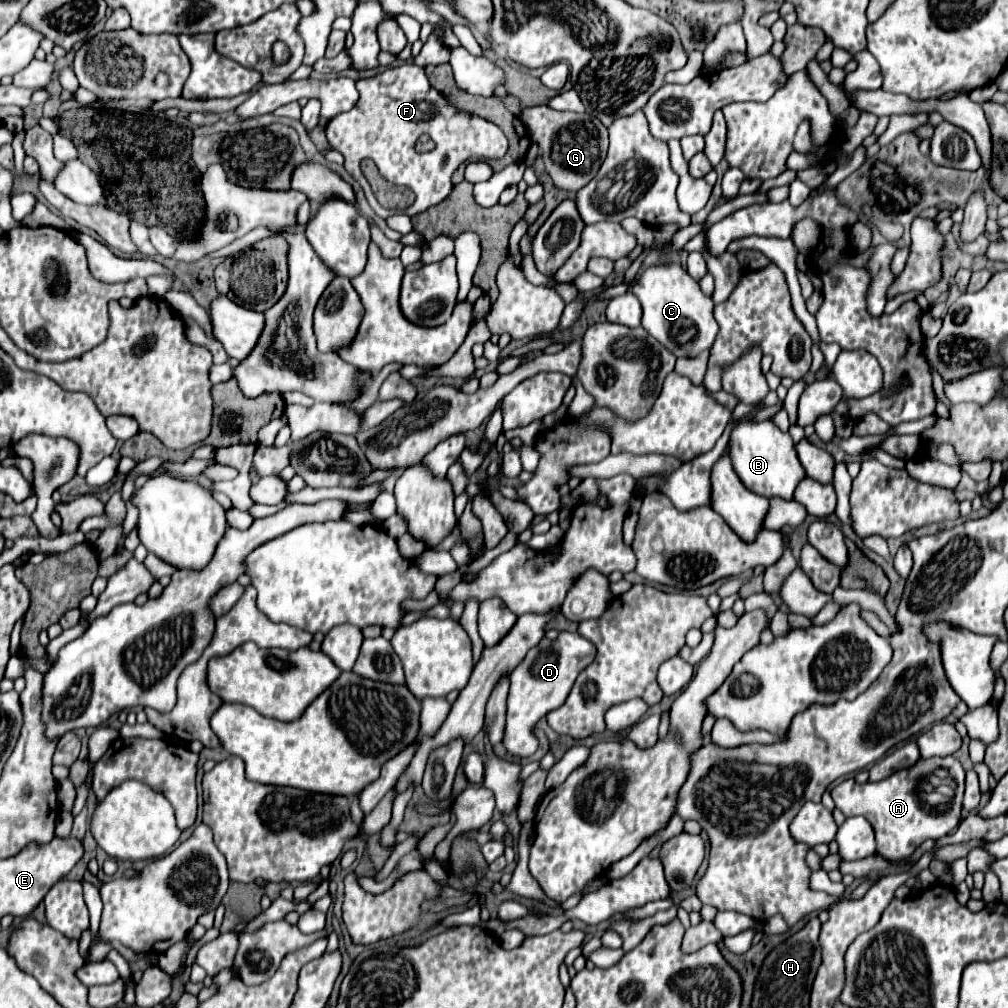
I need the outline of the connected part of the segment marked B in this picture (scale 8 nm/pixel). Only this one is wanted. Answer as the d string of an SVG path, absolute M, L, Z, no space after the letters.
M769 420L765 422L741 422L733 432L731 432L731 460L737 476L741 482L755 494L765 496L765 498L783 498L783 500L793 500L795 488L803 478L807 478L807 472L803 470L795 444L789 434L781 432L775 424Z

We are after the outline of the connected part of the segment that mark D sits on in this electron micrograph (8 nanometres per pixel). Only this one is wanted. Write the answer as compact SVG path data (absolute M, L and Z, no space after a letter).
M561 632L557 640L543 638L541 644L525 656L523 664L519 664L515 674L509 678L511 686L507 696L507 722L503 736L503 746L509 754L531 756L539 748L539 740L535 736L537 722L567 700L575 678L587 664L591 664L593 658L595 646L571 632Z

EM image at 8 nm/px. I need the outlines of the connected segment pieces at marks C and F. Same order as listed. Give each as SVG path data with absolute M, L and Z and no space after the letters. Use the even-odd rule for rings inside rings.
M675 262L647 268L635 282L633 294L643 306L641 326L649 336L655 336L673 356L677 358L697 358L705 350L711 350L719 324L713 318L713 300L703 294L697 280L693 280L685 268Z
M397 64L387 68L383 74L361 78L357 82L357 90L359 102L355 108L331 118L325 134L331 148L345 156L345 170L363 186L371 208L381 218L389 218L389 210L377 202L361 172L361 160L371 158L385 180L407 186L415 194L413 206L403 210L403 214L415 216L449 196L453 188L451 174L459 164L467 162L469 158L493 160L507 154L509 142L497 124L455 108L445 94L429 84L423 68L415 64ZM421 134L429 134L437 144L433 152L415 152L415 142Z

